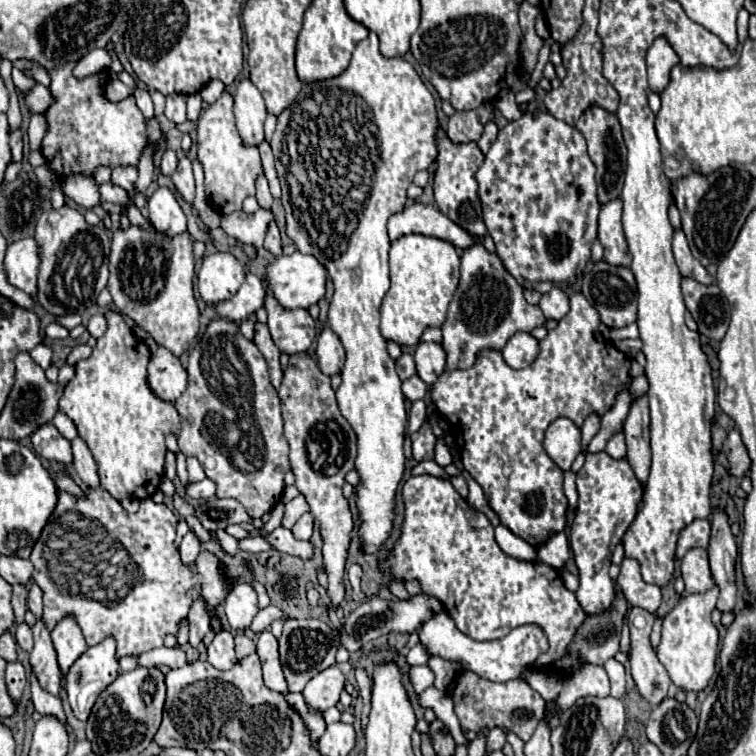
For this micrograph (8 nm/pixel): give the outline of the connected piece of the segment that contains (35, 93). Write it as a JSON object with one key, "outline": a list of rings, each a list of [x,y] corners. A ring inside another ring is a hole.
{"outline":[[[36,83],[36,85],[26,93],[26,97],[24,97],[24,103],[26,103],[26,109],[30,111],[30,115],[34,115],[34,113],[44,113],[44,111],[52,105],[52,101],[54,101],[52,93],[50,93],[44,85],[40,85],[40,83]]]}

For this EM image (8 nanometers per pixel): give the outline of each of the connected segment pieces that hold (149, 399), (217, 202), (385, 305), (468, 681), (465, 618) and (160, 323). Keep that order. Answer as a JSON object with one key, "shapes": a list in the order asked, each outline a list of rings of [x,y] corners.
{"shapes":[[[[106,311],[104,317],[108,321],[108,329],[98,339],[96,347],[92,349],[92,355],[74,365],[76,375],[64,387],[64,393],[60,397],[60,411],[66,413],[74,421],[78,435],[86,441],[98,467],[100,487],[106,489],[118,501],[126,497],[148,499],[158,491],[162,483],[164,459],[168,451],[164,437],[168,433],[172,435],[180,433],[180,415],[172,401],[158,399],[148,385],[148,371],[146,371],[148,361],[150,361],[148,345],[132,333],[132,329],[126,325],[120,313]]],[[[224,91],[222,97],[212,103],[198,119],[198,161],[204,167],[206,197],[222,215],[242,209],[242,201],[254,195],[254,177],[262,173],[258,149],[246,149],[238,137],[232,107],[234,97]]],[[[402,235],[400,239],[392,241],[390,247],[390,279],[392,285],[386,291],[380,307],[380,331],[384,339],[390,339],[398,345],[418,345],[424,329],[428,327],[440,327],[446,321],[446,311],[452,301],[452,295],[458,287],[458,273],[460,267],[460,257],[456,253],[456,247],[450,245],[448,241],[436,239],[436,237],[426,237],[426,235]]],[[[462,671],[452,687],[452,701],[454,701],[454,713],[460,721],[462,733],[468,741],[476,739],[476,735],[484,729],[500,727],[504,733],[516,733],[522,741],[528,741],[536,729],[536,725],[544,717],[546,701],[536,693],[526,681],[506,681],[506,683],[494,683],[478,677],[472,671]]],[[[418,475],[418,477],[406,479],[402,485],[402,501],[404,501],[404,523],[402,523],[400,539],[392,547],[390,555],[378,563],[380,571],[386,577],[404,579],[404,581],[416,579],[422,587],[422,593],[432,595],[438,601],[442,601],[442,605],[446,607],[446,613],[454,619],[456,627],[476,641],[500,639],[520,625],[536,623],[544,629],[550,641],[550,649],[542,653],[536,663],[550,665],[554,659],[566,655],[566,649],[570,641],[574,639],[578,625],[582,625],[582,621],[586,619],[586,613],[580,607],[576,595],[564,587],[556,569],[542,565],[540,561],[530,563],[530,561],[520,561],[506,555],[498,547],[492,535],[494,527],[488,521],[488,517],[472,509],[468,501],[462,499],[460,493],[452,487],[452,483],[440,477]]],[[[130,227],[128,231],[118,229],[114,233],[108,281],[114,305],[176,357],[188,351],[200,328],[200,310],[192,291],[192,277],[194,257],[188,233],[166,237],[158,231],[146,231],[140,227]]]]}

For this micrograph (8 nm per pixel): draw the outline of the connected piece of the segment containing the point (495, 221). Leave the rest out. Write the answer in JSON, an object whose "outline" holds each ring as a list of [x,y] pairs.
{"outline":[[[524,113],[518,121],[500,129],[498,139],[476,171],[484,223],[496,243],[498,257],[524,289],[548,293],[552,287],[574,285],[590,259],[590,247],[598,229],[598,197],[594,197],[594,163],[586,153],[586,141],[576,127],[554,119],[550,113]]]}

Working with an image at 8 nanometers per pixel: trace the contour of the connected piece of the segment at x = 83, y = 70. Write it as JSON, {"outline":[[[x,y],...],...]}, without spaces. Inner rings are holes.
{"outline":[[[94,49],[90,51],[86,57],[82,57],[74,69],[76,77],[86,77],[86,75],[94,75],[102,69],[108,69],[112,63],[110,55],[106,49]]]}

